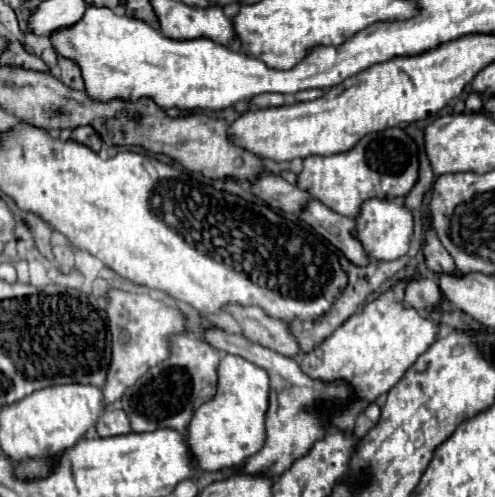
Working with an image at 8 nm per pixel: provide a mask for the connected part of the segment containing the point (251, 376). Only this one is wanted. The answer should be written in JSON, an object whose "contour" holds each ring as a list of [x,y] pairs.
{"contour":[[[226,354],[218,364],[216,396],[204,402],[186,430],[186,444],[194,466],[206,472],[240,466],[264,444],[264,414],[268,410],[268,374],[256,364]]]}

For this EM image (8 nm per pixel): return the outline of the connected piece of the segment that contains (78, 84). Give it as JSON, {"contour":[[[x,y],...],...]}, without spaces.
{"contour":[[[58,58],[58,66],[62,68],[62,76],[60,80],[70,86],[70,88],[76,88],[76,90],[84,90],[84,80],[82,80],[82,74],[80,74],[80,66],[70,60],[70,58]]]}

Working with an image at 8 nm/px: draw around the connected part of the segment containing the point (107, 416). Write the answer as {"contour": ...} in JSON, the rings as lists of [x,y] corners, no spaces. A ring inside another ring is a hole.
{"contour":[[[112,410],[104,412],[96,424],[98,436],[124,436],[132,432],[128,424],[128,416],[124,416],[124,410]]]}

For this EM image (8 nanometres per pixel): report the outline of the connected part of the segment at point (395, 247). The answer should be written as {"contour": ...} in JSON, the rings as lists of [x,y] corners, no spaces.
{"contour":[[[366,200],[360,208],[360,214],[354,218],[356,222],[356,236],[364,246],[364,252],[370,260],[396,260],[408,252],[410,236],[412,236],[412,214],[404,208],[402,202],[390,200]]]}

